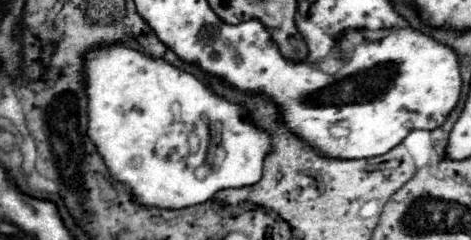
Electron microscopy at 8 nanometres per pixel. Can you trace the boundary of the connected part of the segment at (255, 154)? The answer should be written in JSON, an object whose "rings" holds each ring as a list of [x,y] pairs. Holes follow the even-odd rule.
{"rings":[[[121,44],[87,52],[83,72],[87,84],[85,88],[88,97],[89,138],[93,138],[93,144],[97,146],[97,152],[105,158],[109,170],[113,170],[113,178],[131,186],[133,196],[139,202],[145,202],[145,206],[185,208],[209,200],[215,192],[223,188],[251,186],[261,178],[263,158],[269,152],[269,136],[243,120],[241,106],[229,104],[227,100],[215,96],[195,76],[177,70],[165,60],[145,56]],[[211,106],[215,112],[215,120],[223,122],[225,158],[219,168],[215,168],[209,160],[211,138],[205,114],[211,112]]]}

